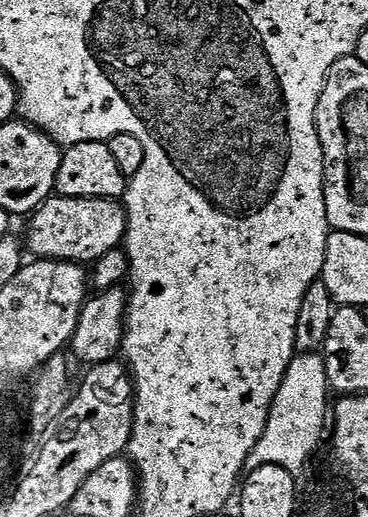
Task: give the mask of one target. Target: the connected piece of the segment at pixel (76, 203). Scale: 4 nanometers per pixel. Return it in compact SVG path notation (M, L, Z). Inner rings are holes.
M55 194L38 207L38 211L29 217L28 223L30 229L26 232L24 244L29 255L31 252L31 257L40 260L67 260L73 264L90 266L126 239L126 210L118 200L77 200Z

